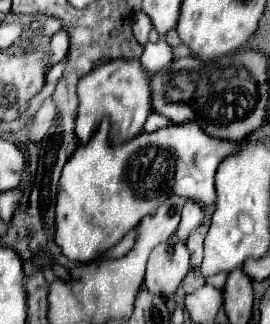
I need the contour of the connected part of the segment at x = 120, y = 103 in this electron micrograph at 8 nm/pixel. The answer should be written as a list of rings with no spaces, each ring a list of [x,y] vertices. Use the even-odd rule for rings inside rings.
[[[113,59],[97,65],[79,81],[77,93],[79,113],[75,135],[79,137],[81,143],[87,143],[91,139],[95,129],[99,129],[103,115],[107,115],[111,121],[111,145],[121,145],[123,141],[129,141],[143,129],[147,115],[151,113],[149,73],[141,67],[137,59]]]

